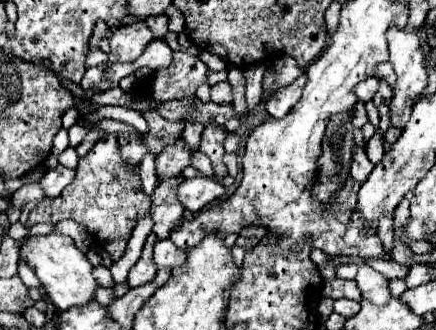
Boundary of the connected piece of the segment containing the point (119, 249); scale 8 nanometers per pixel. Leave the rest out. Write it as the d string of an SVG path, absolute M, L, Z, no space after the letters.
M107 134L101 138L81 160L73 182L57 196L57 198L43 198L37 208L29 214L29 224L39 222L61 222L61 220L75 220L77 224L85 224L89 234L93 236L95 244L105 248L113 262L117 262L127 248L133 228L137 220L143 218L151 208L151 196L141 192L139 172L125 164L119 152L119 134Z

